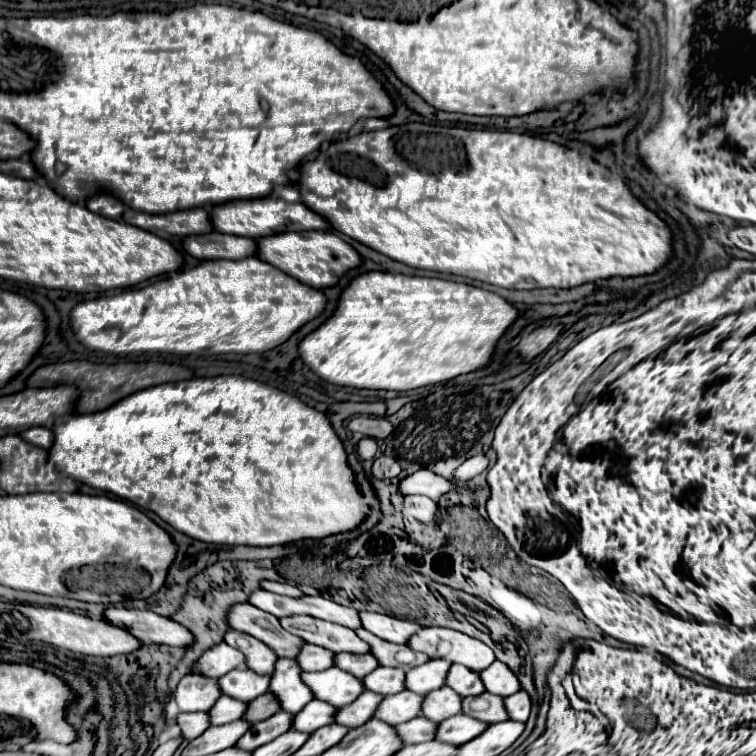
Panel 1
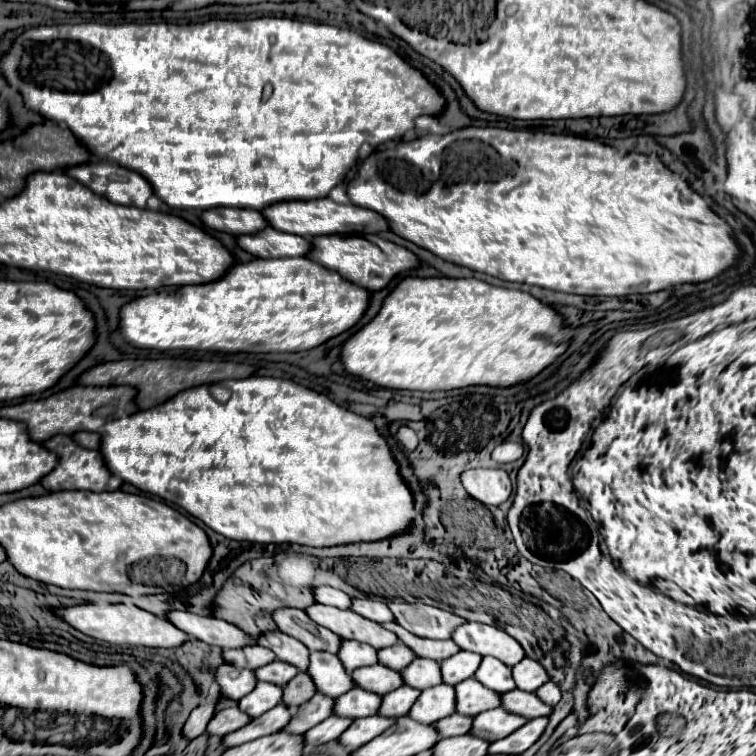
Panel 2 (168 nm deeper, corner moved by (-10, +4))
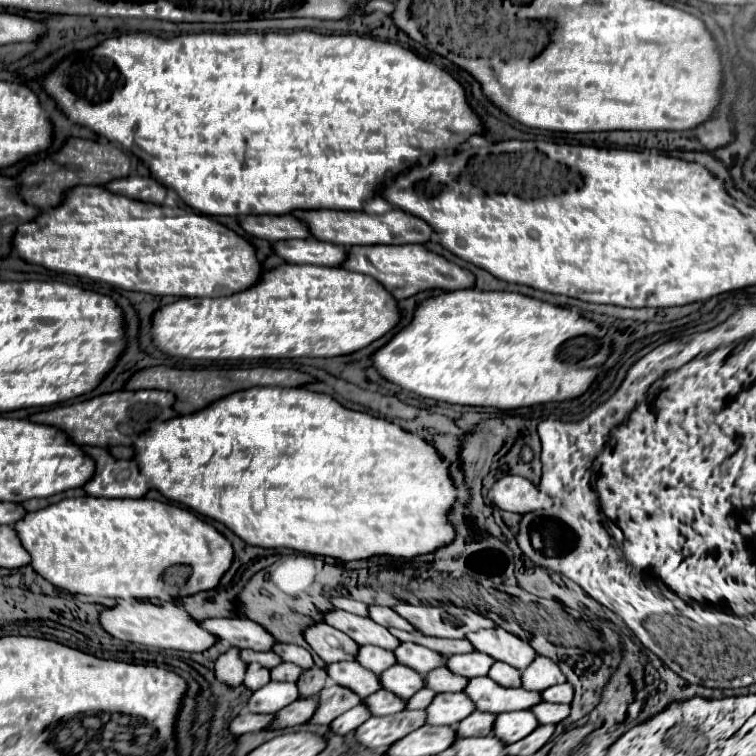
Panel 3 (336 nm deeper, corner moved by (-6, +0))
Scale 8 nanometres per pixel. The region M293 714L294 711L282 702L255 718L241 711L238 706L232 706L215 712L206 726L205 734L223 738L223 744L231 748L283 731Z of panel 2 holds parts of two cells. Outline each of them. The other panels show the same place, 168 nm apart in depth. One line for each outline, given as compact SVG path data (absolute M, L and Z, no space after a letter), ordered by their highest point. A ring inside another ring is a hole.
M281 702L277 707L266 711L263 715L253 718L253 721L245 727L242 727L241 730L238 729L238 731L233 731L225 735L223 744L231 748L248 743L248 741L254 741L254 739L258 739L259 737L279 733L279 731L283 731L286 725L290 723L293 714L294 711L290 710L286 704L282 704Z
M232 706L222 711L215 712L212 719L206 726L206 732L208 736L215 736L217 738L224 738L225 735L238 731L251 723L253 718L246 714L245 711L241 711L238 706Z

